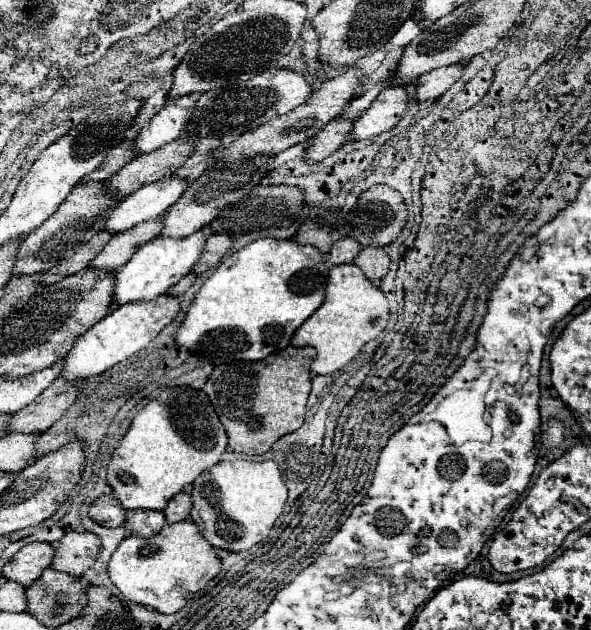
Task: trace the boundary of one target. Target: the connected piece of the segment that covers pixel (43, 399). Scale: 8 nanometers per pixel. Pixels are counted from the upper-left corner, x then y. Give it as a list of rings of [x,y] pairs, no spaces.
[[[55,380],[27,408],[23,408],[11,416],[7,434],[11,434],[11,432],[43,432],[43,430],[51,428],[51,424],[55,424],[63,416],[63,412],[67,412],[75,404],[75,400],[79,396],[77,388],[81,388],[81,382],[67,384],[67,380]]]

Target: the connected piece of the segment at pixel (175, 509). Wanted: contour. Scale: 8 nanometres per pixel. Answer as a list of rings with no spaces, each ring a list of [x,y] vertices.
[[[179,492],[177,496],[173,496],[167,504],[167,508],[163,510],[165,512],[165,518],[167,522],[183,522],[189,518],[191,514],[191,496],[185,494],[185,492]]]

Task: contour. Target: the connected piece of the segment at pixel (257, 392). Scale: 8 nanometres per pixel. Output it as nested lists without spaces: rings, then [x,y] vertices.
[[[287,346],[261,362],[215,366],[203,390],[227,430],[231,450],[243,454],[265,454],[281,436],[303,424],[305,404],[311,392],[309,366],[315,360],[315,354],[317,350],[311,346]]]

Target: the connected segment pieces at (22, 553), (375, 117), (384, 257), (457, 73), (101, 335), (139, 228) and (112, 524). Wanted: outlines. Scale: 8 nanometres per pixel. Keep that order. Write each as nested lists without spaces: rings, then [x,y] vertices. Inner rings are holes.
[[[31,542],[31,544],[23,546],[11,558],[11,562],[5,564],[3,576],[7,580],[19,582],[27,588],[39,578],[39,574],[43,574],[45,568],[51,566],[53,552],[55,552],[55,548],[49,542]]]
[[[391,86],[381,90],[369,110],[355,122],[351,140],[363,140],[377,136],[397,126],[409,106],[409,94],[403,86]]]
[[[363,248],[355,258],[355,264],[365,272],[365,276],[373,282],[381,280],[389,272],[389,254],[383,248]]]
[[[455,64],[455,66],[447,66],[447,68],[439,68],[435,72],[423,74],[417,80],[417,88],[415,88],[415,96],[417,100],[437,100],[443,92],[447,92],[461,76],[463,76],[465,66],[463,64]]]
[[[171,294],[155,296],[155,300],[143,300],[143,304],[123,304],[123,308],[117,308],[115,312],[107,314],[103,320],[93,324],[83,336],[77,338],[71,352],[63,358],[61,376],[67,380],[77,380],[113,368],[131,354],[143,350],[167,324],[171,324],[177,318],[179,312],[181,300]]]
[[[159,216],[159,220],[147,220],[147,224],[137,224],[135,228],[131,228],[131,232],[119,232],[109,240],[109,244],[95,256],[89,266],[113,272],[123,266],[143,244],[157,238],[161,230],[163,216]]]
[[[101,496],[97,498],[91,508],[89,508],[89,516],[107,528],[117,528],[125,522],[125,508],[121,506],[121,502],[113,496]]]

